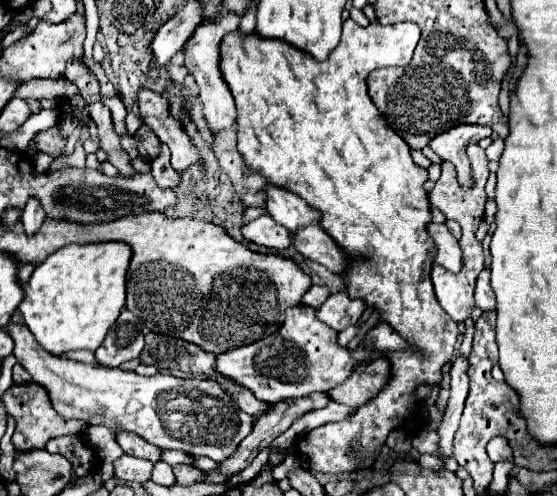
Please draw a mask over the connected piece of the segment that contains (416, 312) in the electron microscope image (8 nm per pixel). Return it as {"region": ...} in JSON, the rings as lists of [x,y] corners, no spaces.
{"region":[[[349,18],[343,24],[339,46],[329,54],[325,62],[317,62],[307,52],[297,50],[283,40],[261,38],[257,32],[243,34],[241,30],[233,30],[221,40],[219,46],[219,70],[237,104],[237,148],[245,164],[251,170],[257,170],[269,184],[301,196],[313,208],[323,212],[321,226],[353,260],[349,270],[345,272],[345,290],[349,292],[349,296],[365,300],[367,306],[379,310],[381,320],[389,322],[405,340],[409,340],[409,344],[415,342],[423,348],[421,354],[415,354],[411,350],[389,354],[387,358],[393,372],[389,386],[385,386],[379,396],[361,406],[355,416],[319,426],[295,442],[297,454],[311,462],[311,470],[319,472],[341,474],[369,468],[375,460],[371,456],[375,454],[377,446],[381,450],[387,434],[393,428],[415,430],[417,400],[413,396],[413,390],[419,384],[441,380],[441,370],[445,364],[451,362],[455,350],[457,322],[453,322],[453,318],[449,318],[449,314],[437,302],[429,278],[433,254],[437,250],[433,246],[433,240],[425,232],[425,226],[431,222],[431,206],[423,188],[427,180],[427,170],[411,160],[411,152],[409,146],[405,146],[405,140],[401,140],[381,118],[379,110],[367,94],[365,82],[371,70],[385,66],[407,66],[419,38],[419,26],[411,22],[401,22],[393,26],[383,26],[377,22],[363,28]]]}

